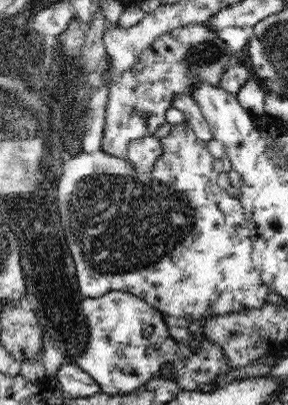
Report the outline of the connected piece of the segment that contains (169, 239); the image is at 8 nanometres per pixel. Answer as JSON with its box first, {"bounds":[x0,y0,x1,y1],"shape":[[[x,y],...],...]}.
{"bounds":[56,123,270,320],"shape":[[[188,123],[174,125],[173,131],[162,139],[163,153],[156,161],[152,171],[137,172],[133,169],[132,163],[127,159],[122,159],[120,155],[116,157],[104,151],[95,153],[80,153],[66,161],[59,170],[56,185],[58,185],[58,203],[60,203],[61,225],[64,229],[65,239],[70,248],[70,254],[74,258],[76,266],[76,278],[78,278],[78,288],[85,298],[98,298],[112,291],[122,291],[134,294],[138,298],[146,300],[149,304],[166,315],[174,317],[184,317],[186,320],[206,317],[206,315],[222,315],[245,310],[260,309],[267,304],[267,297],[270,293],[268,286],[263,283],[260,272],[254,267],[252,261],[252,229],[248,226],[245,218],[243,205],[238,198],[230,197],[226,189],[218,185],[218,172],[214,171],[213,163],[215,158],[208,150],[207,142],[202,141],[193,133]]]}

